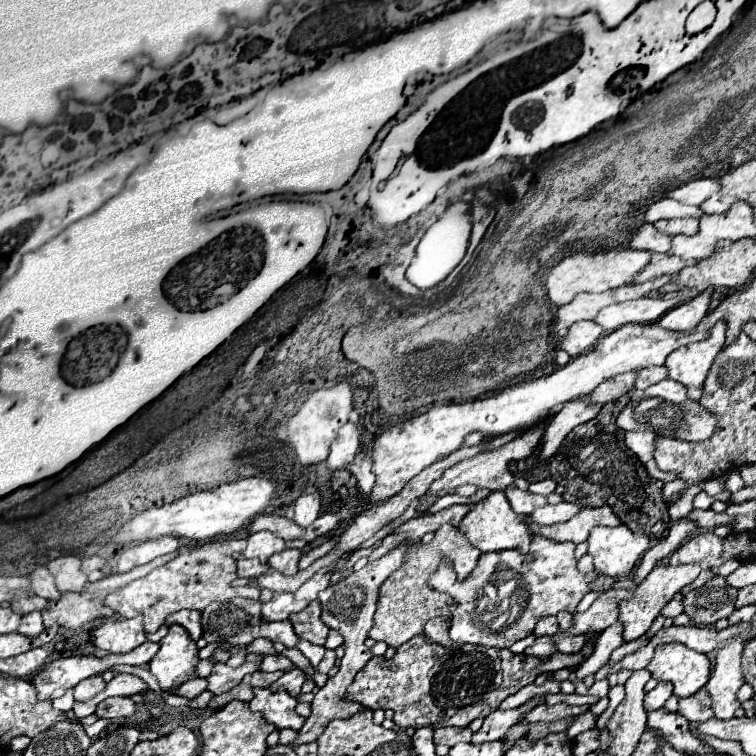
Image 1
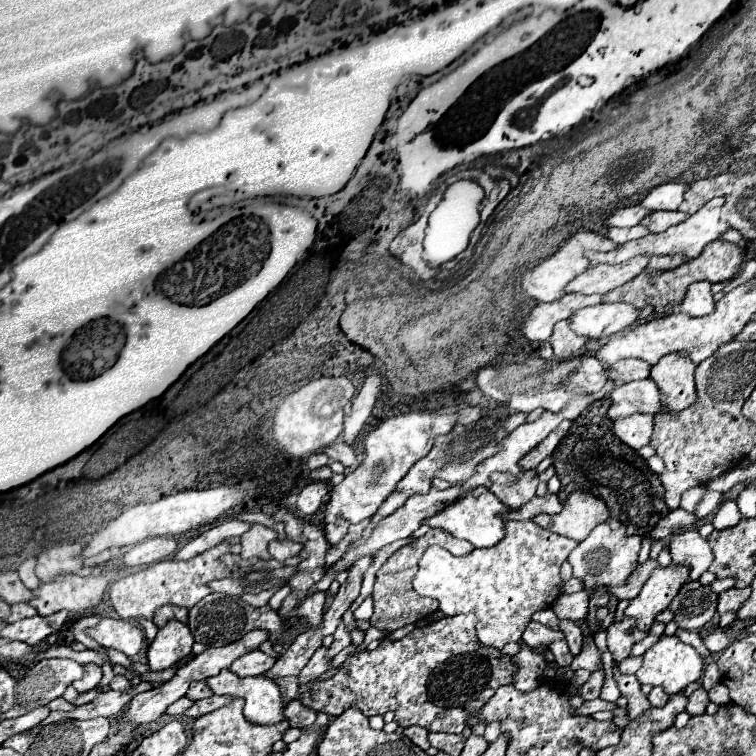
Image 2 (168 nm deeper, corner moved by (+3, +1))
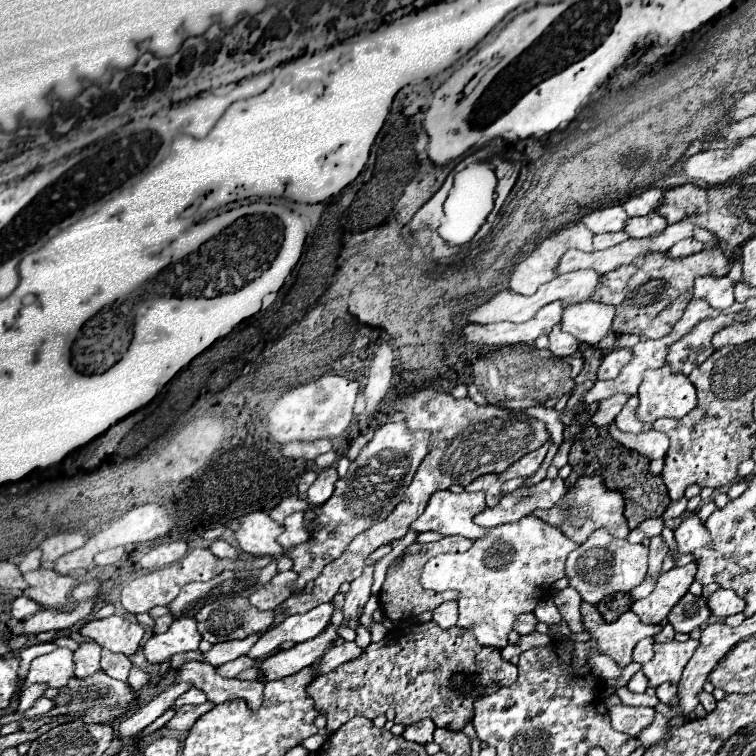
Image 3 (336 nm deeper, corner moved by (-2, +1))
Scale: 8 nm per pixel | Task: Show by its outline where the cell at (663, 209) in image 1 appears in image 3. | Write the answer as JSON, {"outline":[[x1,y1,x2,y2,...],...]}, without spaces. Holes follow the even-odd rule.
{"outline":[[620,205,616,207,602,207,586,213,580,221,592,231,592,233,606,233,606,231,622,231,624,221,628,215,624,215,624,209]]}

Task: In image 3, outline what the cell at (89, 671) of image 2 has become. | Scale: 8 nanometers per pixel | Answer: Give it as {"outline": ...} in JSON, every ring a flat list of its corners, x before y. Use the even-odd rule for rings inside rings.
{"outline":[[82,643,74,651,74,675,76,677,88,677,94,675,96,669,100,669,100,645,98,643]]}

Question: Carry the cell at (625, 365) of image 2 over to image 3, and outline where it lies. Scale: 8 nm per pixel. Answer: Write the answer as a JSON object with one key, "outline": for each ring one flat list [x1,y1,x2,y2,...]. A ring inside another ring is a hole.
{"outline":[[616,349,604,355,602,365,598,367,598,379,612,379,620,373,620,369,632,359,630,349]]}

